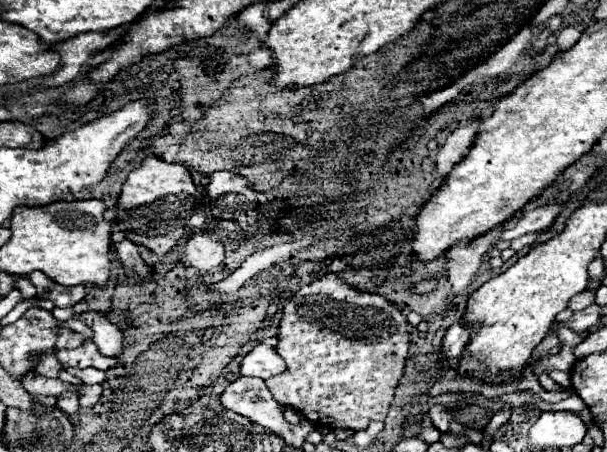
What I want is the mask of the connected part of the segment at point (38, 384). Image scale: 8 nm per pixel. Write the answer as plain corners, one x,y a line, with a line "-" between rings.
35,371
31,373
25,373
23,379
19,379
21,385
25,387
25,391
29,395
61,395
63,391
77,391
75,385
69,385
69,383
63,383
59,379
49,379
49,377
43,377
43,375
37,375

